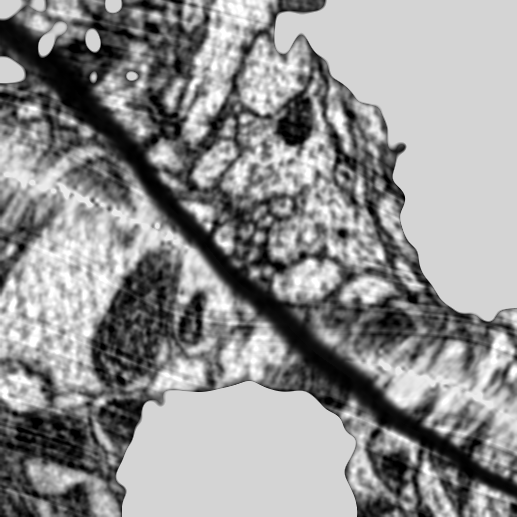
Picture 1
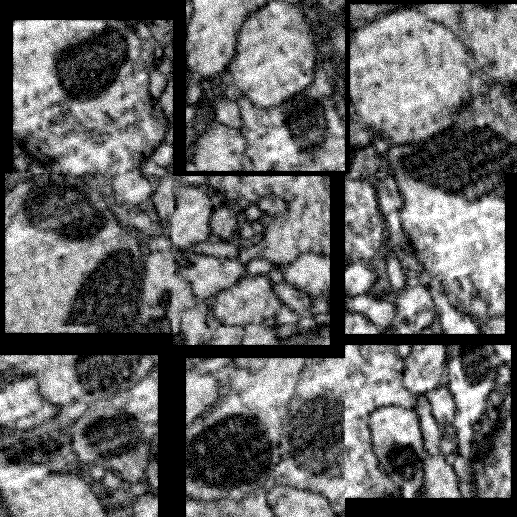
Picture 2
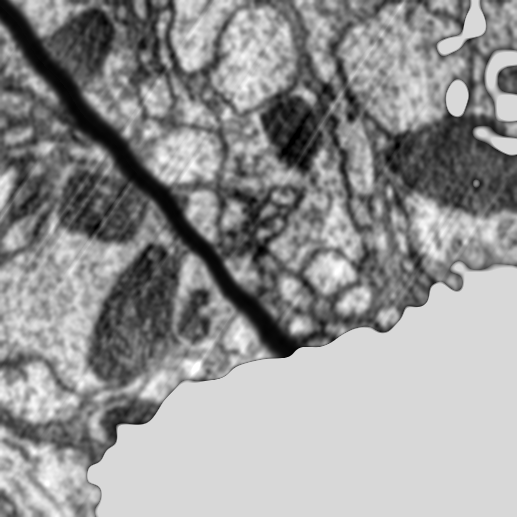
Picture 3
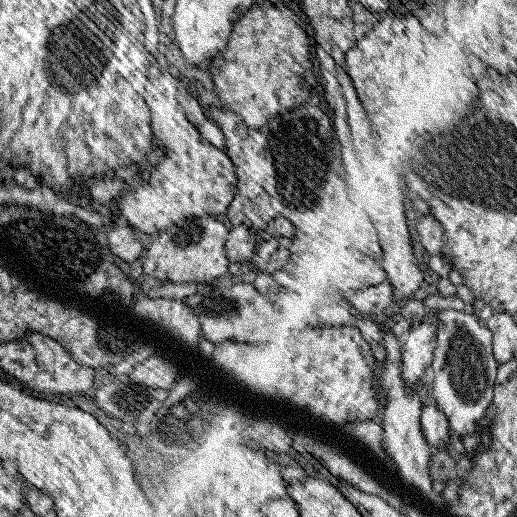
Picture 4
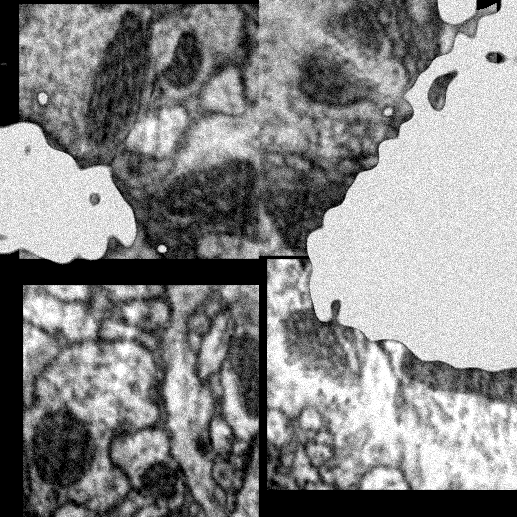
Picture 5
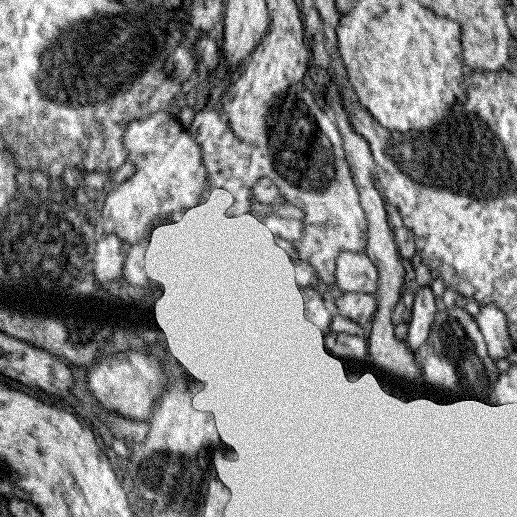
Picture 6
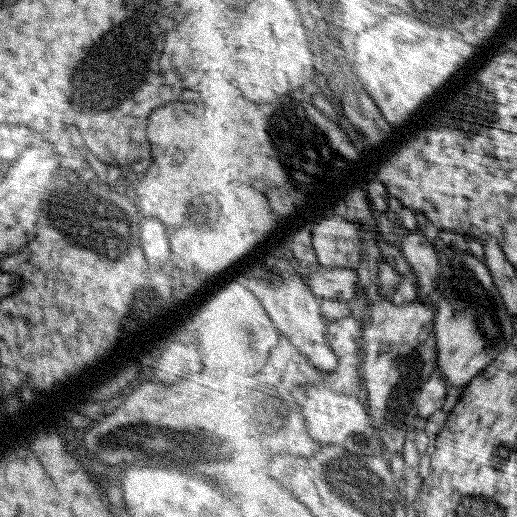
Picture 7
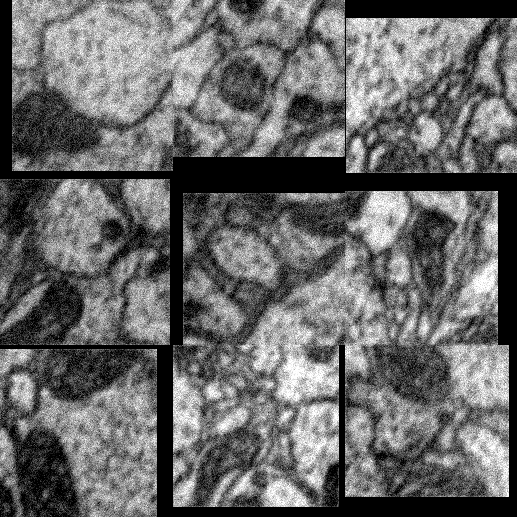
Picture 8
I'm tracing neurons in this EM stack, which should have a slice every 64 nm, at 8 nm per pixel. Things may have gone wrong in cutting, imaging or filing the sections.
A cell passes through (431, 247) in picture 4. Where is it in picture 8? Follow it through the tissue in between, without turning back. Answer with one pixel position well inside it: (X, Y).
(456, 82)

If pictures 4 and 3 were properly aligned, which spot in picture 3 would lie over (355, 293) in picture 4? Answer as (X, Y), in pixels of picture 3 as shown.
(332, 299)

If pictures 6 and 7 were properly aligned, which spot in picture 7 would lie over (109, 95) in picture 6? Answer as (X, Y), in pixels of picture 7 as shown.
(129, 97)

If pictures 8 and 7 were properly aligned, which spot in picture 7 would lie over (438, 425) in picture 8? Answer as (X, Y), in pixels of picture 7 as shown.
(86, 134)

